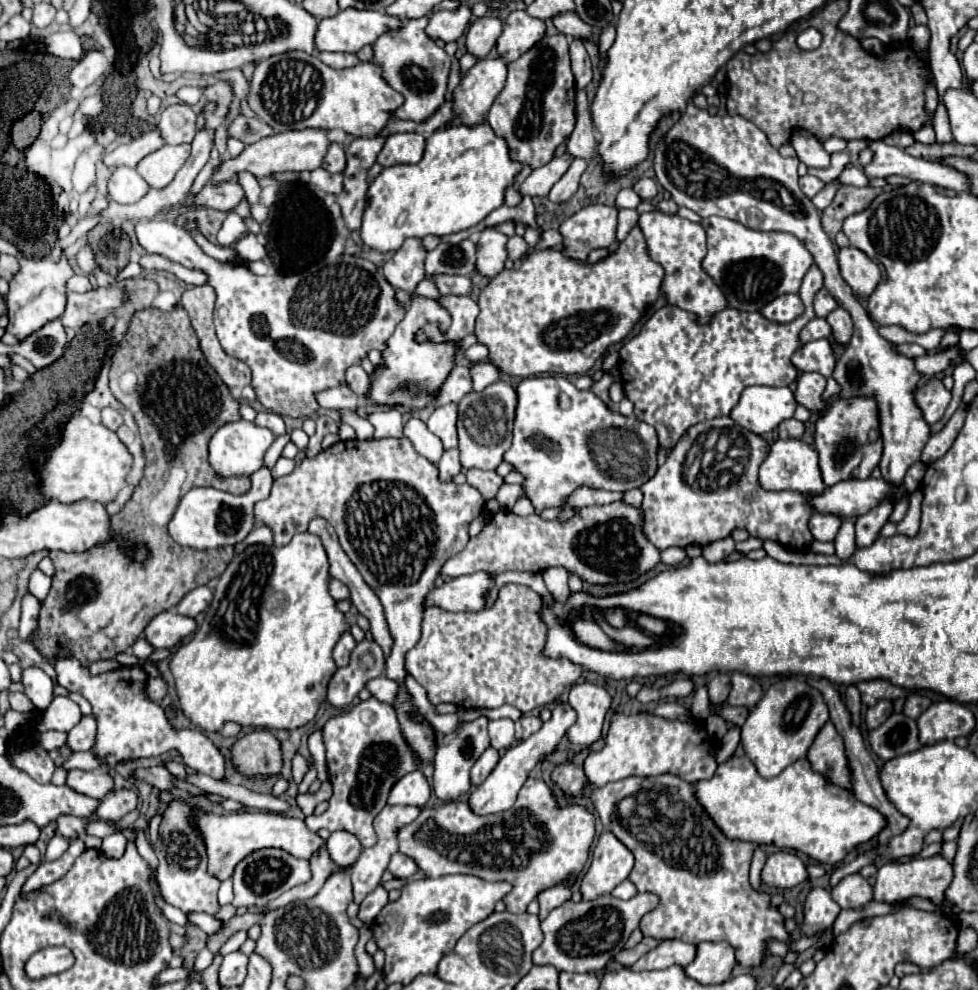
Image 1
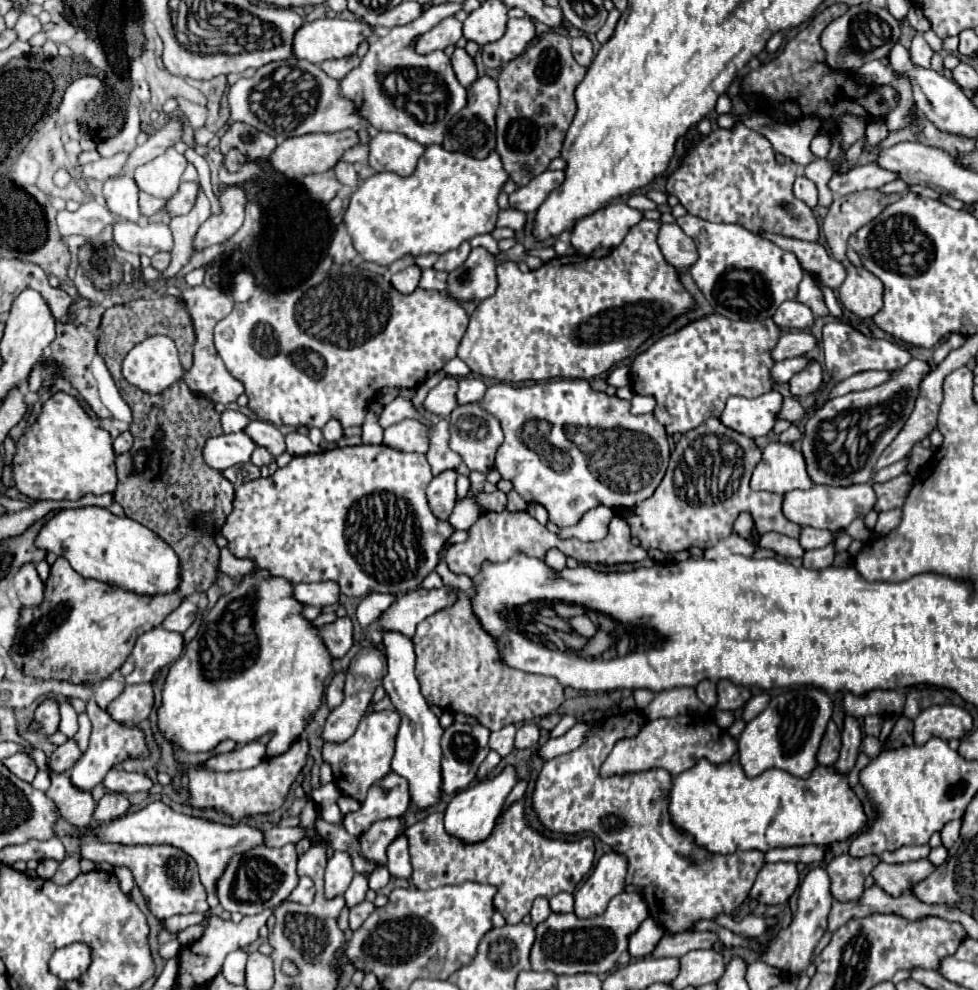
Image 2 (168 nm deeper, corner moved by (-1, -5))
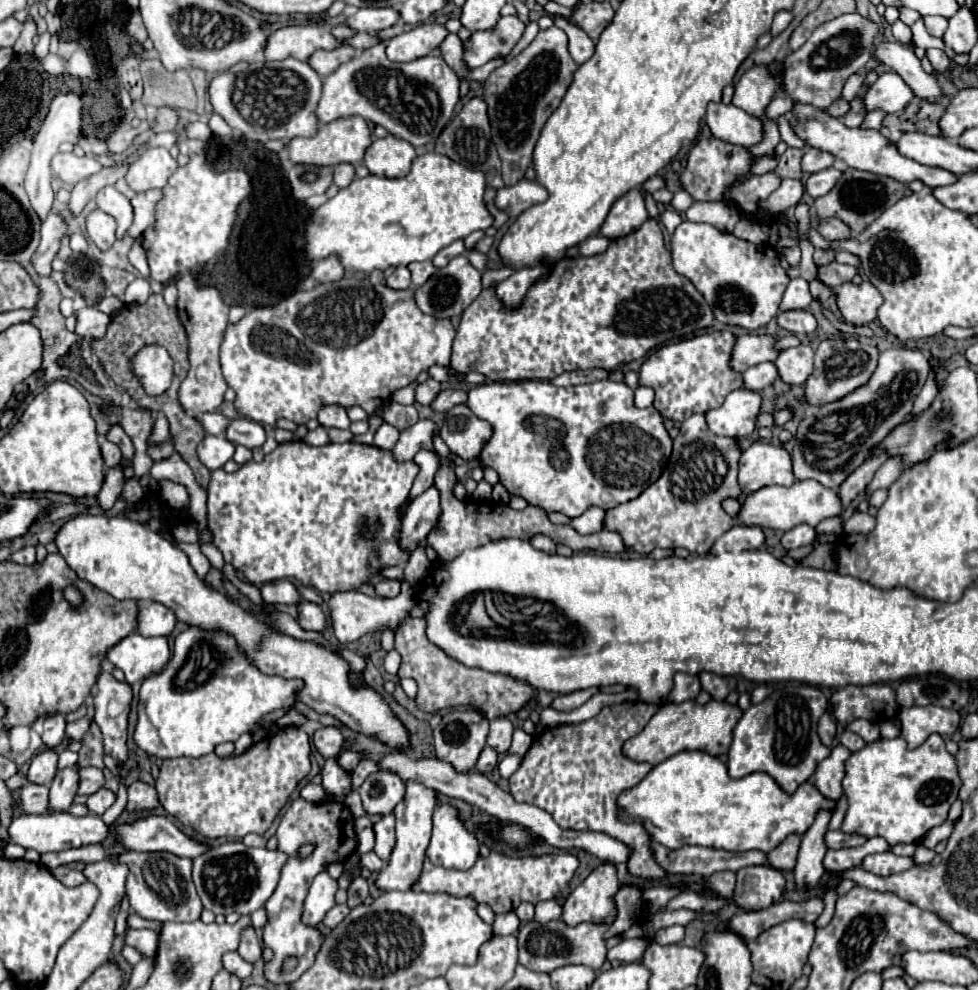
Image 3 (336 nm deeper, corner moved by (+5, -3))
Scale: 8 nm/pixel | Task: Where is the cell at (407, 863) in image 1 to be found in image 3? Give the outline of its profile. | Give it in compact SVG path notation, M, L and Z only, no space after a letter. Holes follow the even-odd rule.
M393 814L383 816L379 822L373 824L373 830L375 830L375 848L373 850L381 860L387 862L391 856L393 844L395 844L395 816Z

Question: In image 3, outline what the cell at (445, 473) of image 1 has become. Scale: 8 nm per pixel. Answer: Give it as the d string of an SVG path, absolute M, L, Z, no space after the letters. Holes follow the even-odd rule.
M435 486L425 490L409 504L401 520L401 538L399 538L399 544L401 548L405 548L405 552L413 552L417 544L425 540L425 536L435 528L439 512L441 512L439 492Z

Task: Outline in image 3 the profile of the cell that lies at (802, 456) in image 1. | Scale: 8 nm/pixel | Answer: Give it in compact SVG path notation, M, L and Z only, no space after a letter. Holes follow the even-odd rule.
M765 440L753 442L739 458L739 486L745 494L757 492L763 486L791 486L795 482L791 456L783 446L773 446Z

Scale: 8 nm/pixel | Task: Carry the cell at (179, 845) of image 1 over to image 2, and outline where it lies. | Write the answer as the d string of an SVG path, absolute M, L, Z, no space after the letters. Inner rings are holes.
M81 838L81 856L95 864L109 862L113 866L127 866L141 892L149 898L149 910L155 918L169 918L175 914L189 914L189 912L207 912L207 896L205 888L199 882L199 872L195 860L189 854L175 846L123 846L111 842L99 842L99 838Z

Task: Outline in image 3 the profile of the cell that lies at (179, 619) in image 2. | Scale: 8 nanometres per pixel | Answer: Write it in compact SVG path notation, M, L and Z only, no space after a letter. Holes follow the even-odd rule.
M139 602L137 610L137 632L141 636L169 636L175 628L175 614L163 604Z

